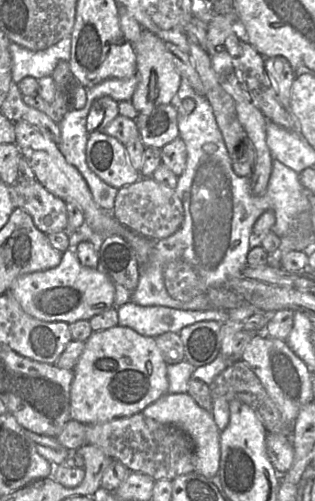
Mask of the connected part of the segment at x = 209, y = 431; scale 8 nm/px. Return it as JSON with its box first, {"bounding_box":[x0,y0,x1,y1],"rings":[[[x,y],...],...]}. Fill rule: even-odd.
{"bounding_box":[143,393,220,479],"rings":[[[167,393],[143,411],[149,417],[163,424],[173,425],[184,431],[194,446],[194,471],[211,479],[218,474],[220,462],[220,430],[215,423],[213,414],[201,408],[189,393]]]}

